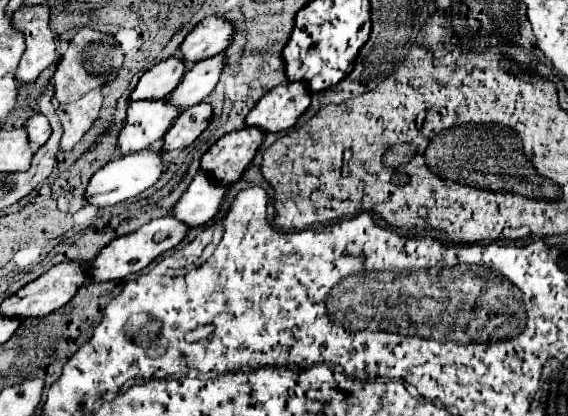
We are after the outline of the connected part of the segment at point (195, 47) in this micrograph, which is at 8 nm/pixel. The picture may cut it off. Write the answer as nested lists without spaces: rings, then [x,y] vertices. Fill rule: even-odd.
[[[220,16],[204,18],[182,42],[182,56],[186,62],[198,62],[208,56],[224,52],[234,38],[234,24]]]

